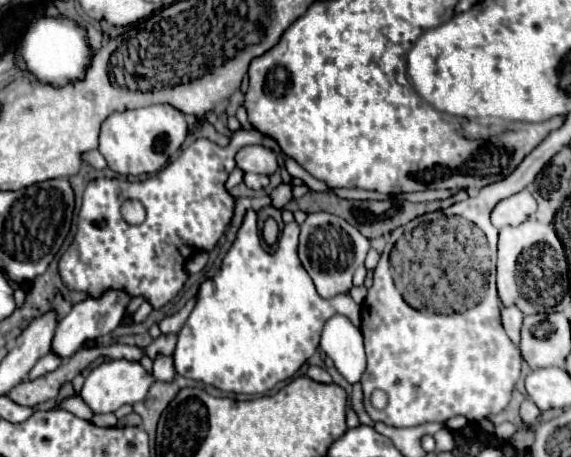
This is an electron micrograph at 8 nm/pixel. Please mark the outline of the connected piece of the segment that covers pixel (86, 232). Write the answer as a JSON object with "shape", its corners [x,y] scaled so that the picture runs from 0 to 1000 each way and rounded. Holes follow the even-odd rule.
{"shape":[[[415,284],[398,324],[349,302],[324,324],[306,354],[250,398],[170,389],[152,403],[138,460],[135,512],[103,569],[103,604],[114,630],[149,639],[159,652],[177,652],[177,643],[191,635],[219,635],[229,652],[247,648],[268,678],[296,665],[331,608],[324,591],[327,569],[342,560],[345,547],[370,551],[405,495],[412,433],[394,411],[394,398],[412,368],[415,328],[433,315],[478,324],[496,346],[510,389],[531,394],[552,420],[576,416],[569,398],[548,389],[517,350],[492,337],[482,306],[450,284]],[[226,433],[247,438],[257,460],[257,477],[243,495],[222,490],[212,473],[212,446]]]}

